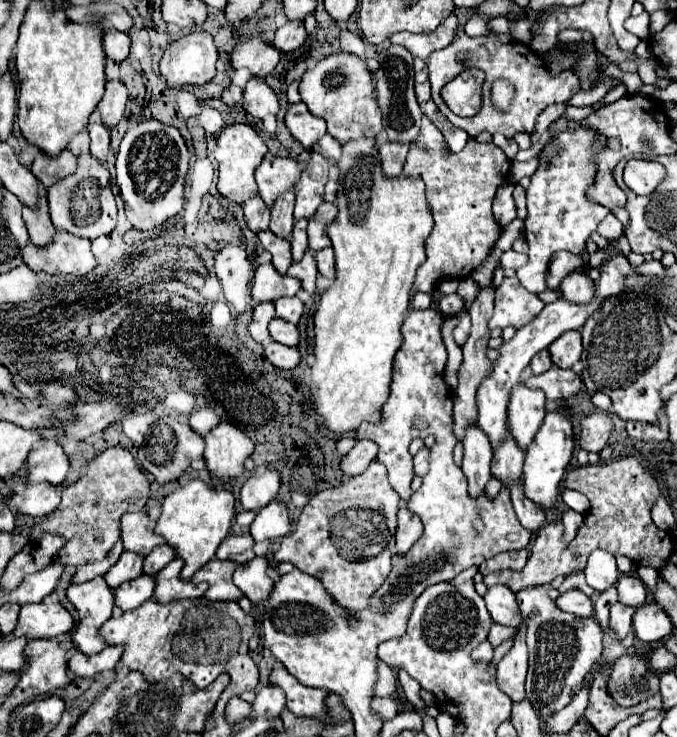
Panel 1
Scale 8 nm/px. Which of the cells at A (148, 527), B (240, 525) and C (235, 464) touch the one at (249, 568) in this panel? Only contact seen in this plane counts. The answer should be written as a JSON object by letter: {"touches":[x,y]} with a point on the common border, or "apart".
{"A":"apart","B":"apart","C":"apart"}

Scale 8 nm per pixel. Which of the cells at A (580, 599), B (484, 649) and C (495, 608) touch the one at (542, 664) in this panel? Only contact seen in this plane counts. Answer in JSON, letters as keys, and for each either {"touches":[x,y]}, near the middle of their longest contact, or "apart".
{"A":{"touches":[570,612]},"B":"apart","C":{"touches":[518,607]}}

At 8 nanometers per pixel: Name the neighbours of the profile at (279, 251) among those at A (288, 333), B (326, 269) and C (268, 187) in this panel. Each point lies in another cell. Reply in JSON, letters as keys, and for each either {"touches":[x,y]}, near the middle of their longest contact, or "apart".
{"A":"apart","B":"apart","C":"apart"}

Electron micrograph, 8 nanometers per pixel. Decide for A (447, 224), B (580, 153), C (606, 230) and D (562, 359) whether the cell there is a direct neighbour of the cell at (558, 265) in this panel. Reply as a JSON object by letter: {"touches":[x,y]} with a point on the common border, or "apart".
{"A":"apart","B":{"touches":[552,256]},"C":"apart","D":"apart"}

